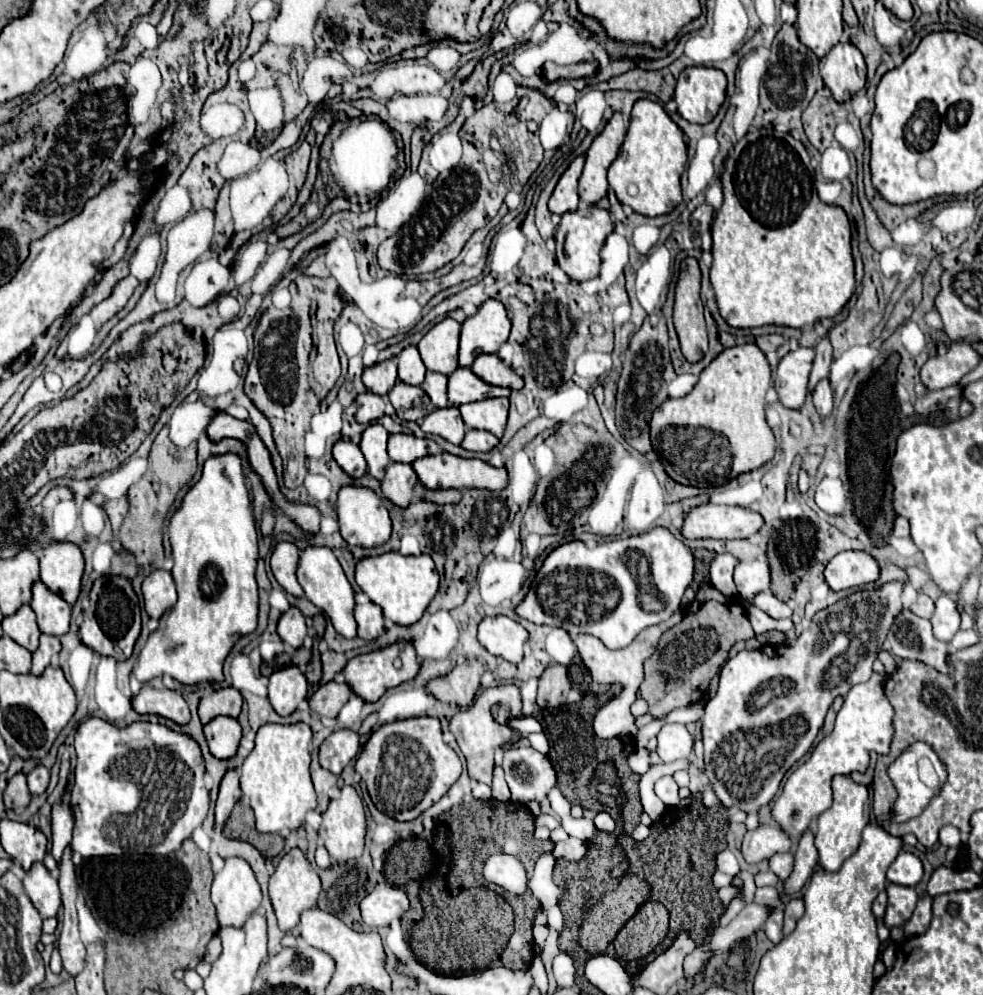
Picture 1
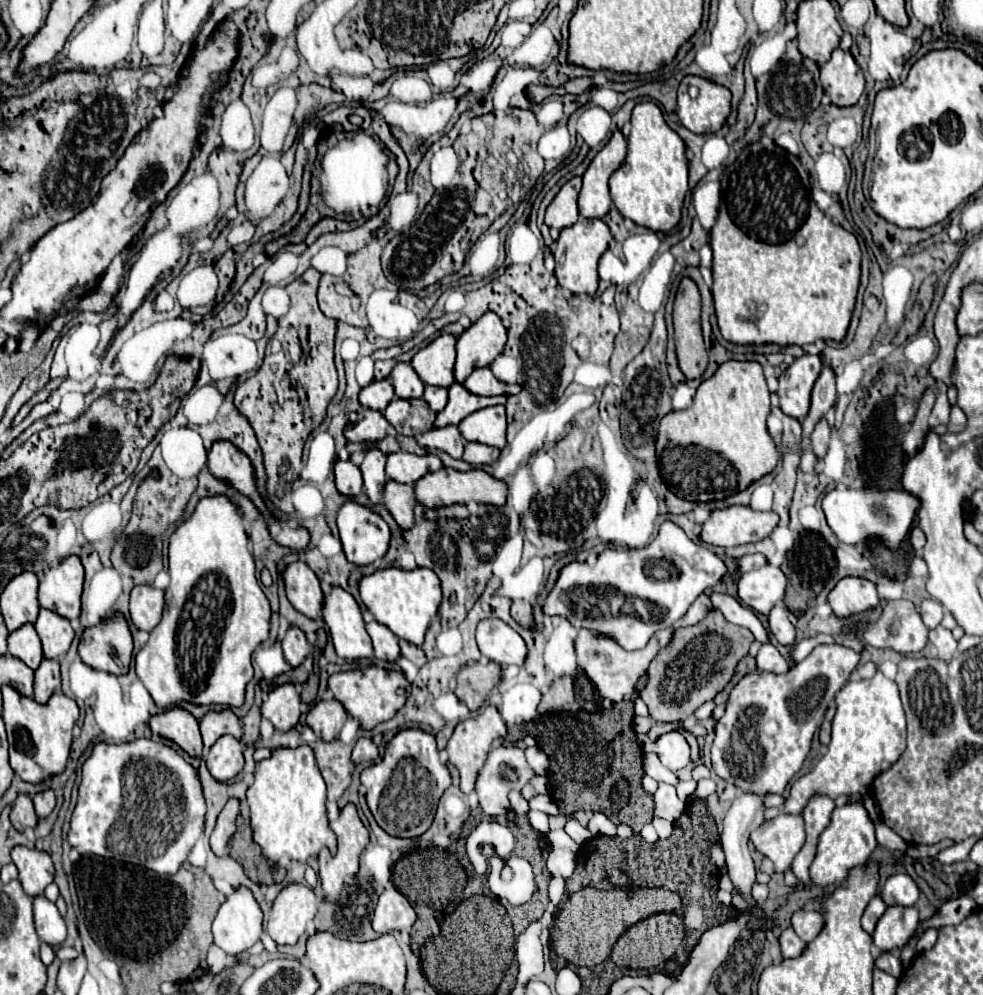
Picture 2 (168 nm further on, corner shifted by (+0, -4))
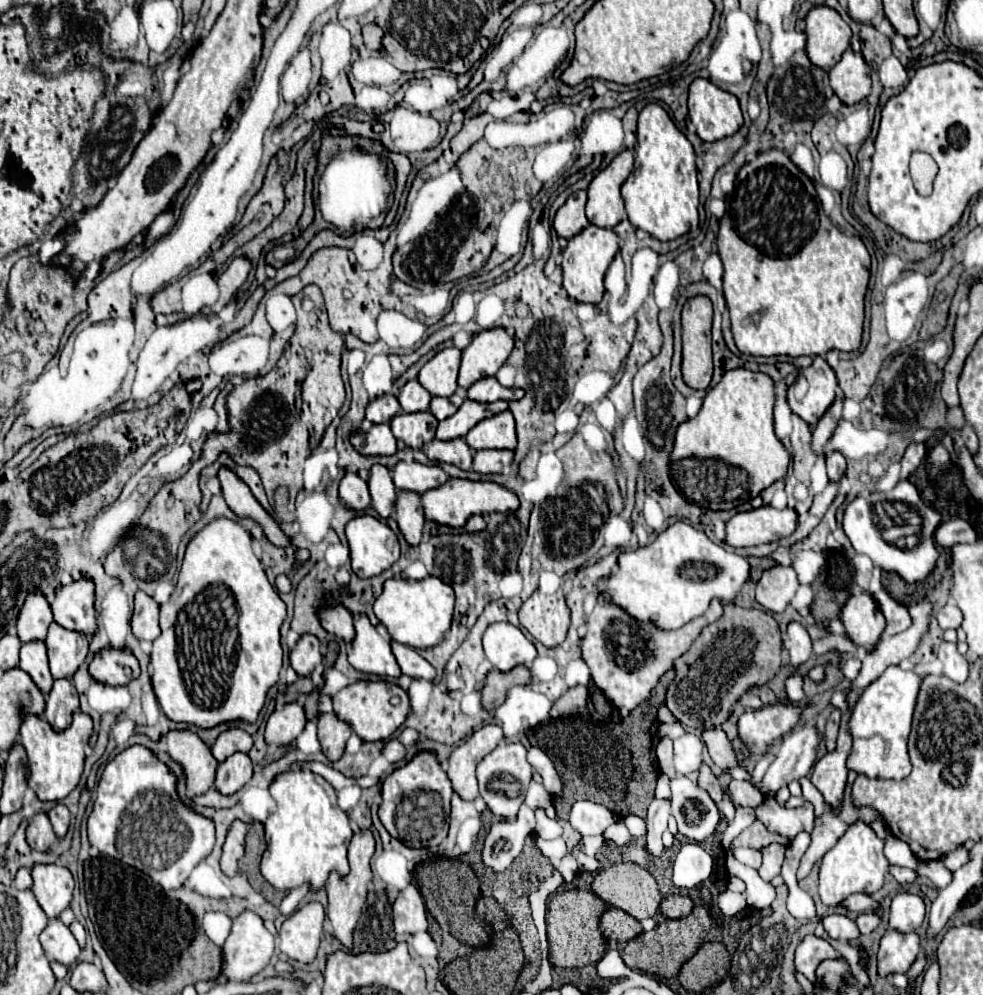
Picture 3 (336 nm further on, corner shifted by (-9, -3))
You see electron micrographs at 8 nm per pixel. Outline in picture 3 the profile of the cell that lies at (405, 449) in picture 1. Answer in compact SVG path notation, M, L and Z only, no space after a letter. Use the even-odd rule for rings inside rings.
M398 462L392 470L392 480L394 480L394 486L398 490L424 494L432 488L446 484L448 474L436 464L424 466L418 462Z

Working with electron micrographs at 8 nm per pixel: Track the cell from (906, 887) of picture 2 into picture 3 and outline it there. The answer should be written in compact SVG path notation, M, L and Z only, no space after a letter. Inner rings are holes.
M898 892L892 898L890 930L898 930L902 934L916 932L922 920L924 920L924 902L920 896L910 892Z

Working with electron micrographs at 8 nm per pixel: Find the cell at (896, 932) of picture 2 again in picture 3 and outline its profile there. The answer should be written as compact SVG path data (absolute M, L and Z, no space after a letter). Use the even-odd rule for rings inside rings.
M886 932L880 940L878 948L878 974L906 974L912 962L920 952L918 934L902 934L902 932Z

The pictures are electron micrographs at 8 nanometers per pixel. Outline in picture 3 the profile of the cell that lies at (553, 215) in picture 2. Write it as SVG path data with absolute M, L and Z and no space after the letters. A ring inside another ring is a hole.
M578 190L556 212L554 230L556 230L558 236L562 236L562 238L568 240L568 238L576 236L578 232L582 232L590 224L586 220L586 214L584 214L584 204L586 204L586 192L584 190Z

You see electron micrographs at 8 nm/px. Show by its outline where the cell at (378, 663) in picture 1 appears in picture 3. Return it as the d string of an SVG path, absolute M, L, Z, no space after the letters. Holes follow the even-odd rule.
M356 680L352 684L348 684L346 688L342 688L334 698L334 712L336 716L346 722L352 732L362 740L362 742L376 742L376 740L388 740L406 720L408 712L410 712L410 704L408 704L408 694L390 682L364 682L364 680ZM392 698L400 698L400 702L394 706L390 700Z

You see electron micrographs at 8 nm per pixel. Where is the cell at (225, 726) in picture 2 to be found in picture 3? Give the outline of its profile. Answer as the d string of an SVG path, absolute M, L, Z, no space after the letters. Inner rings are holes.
M234 728L234 730L224 732L224 734L216 740L216 744L212 746L212 756L214 756L218 762L222 762L222 760L226 760L228 756L232 756L234 752L244 752L244 754L248 754L250 748L252 748L252 736L246 734L244 730L236 730L236 728Z

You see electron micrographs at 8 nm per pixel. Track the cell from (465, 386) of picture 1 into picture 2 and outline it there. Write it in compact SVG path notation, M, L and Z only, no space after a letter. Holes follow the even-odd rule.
M453 383L449 387L449 403L447 407L437 413L435 419L435 427L445 427L445 425L457 425L461 419L465 419L469 413L489 407L489 405L499 405L505 403L507 397L499 395L499 397L481 397L481 395L473 395L465 389L463 383Z

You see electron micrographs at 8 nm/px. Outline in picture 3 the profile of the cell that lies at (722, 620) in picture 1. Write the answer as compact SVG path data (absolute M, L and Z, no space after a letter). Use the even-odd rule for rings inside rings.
M726 604L724 616L718 622L706 626L700 632L700 636L696 638L696 642L692 644L692 648L674 662L676 678L672 680L672 684L668 688L666 706L682 724L686 724L690 728L698 728L698 730L716 728L730 718L732 706L740 700L742 694L746 694L754 686L764 686L766 682L770 682L774 678L774 674L782 666L780 654L782 654L780 628L768 612L756 610L756 608L746 610L736 604Z

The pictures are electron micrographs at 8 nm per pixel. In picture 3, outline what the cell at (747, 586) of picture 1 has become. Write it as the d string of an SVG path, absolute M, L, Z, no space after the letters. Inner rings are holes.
M774 566L762 574L756 586L756 600L770 612L784 612L798 590L794 568Z

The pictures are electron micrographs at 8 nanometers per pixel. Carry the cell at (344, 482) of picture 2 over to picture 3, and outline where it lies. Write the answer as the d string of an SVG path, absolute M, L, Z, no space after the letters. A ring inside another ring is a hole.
M346 474L340 482L340 500L350 510L366 510L370 506L368 484L358 474Z

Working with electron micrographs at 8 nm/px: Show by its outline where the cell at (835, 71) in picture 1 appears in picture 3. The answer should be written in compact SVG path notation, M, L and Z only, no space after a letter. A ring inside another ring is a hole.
M850 48L828 74L834 94L848 106L864 100L870 94L870 68L862 54L856 54Z

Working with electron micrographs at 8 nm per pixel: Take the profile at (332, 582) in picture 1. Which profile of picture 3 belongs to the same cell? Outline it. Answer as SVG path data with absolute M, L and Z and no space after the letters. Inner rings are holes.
M354 616L356 638L348 648L348 662L366 674L380 678L400 678L402 670L392 654L390 642L384 640L366 616Z

